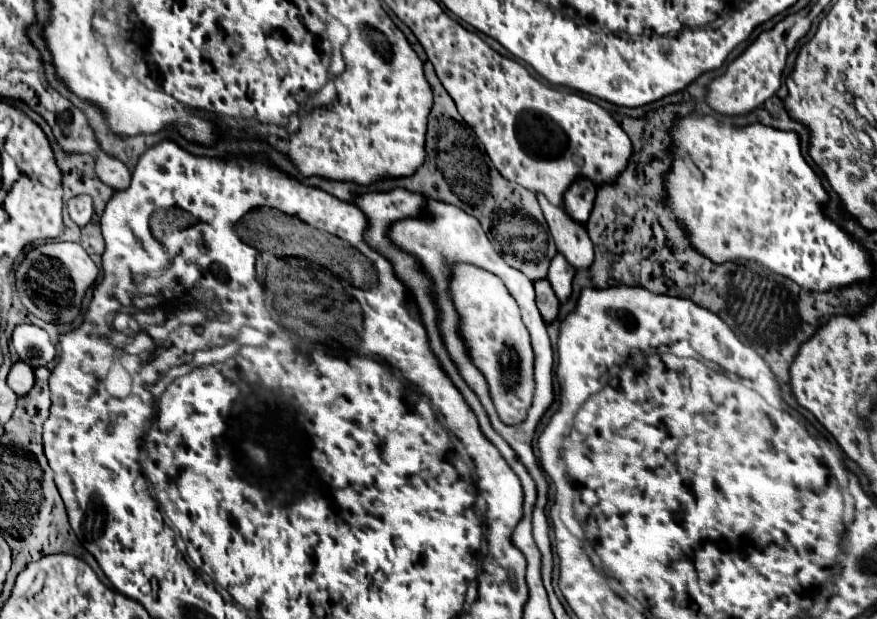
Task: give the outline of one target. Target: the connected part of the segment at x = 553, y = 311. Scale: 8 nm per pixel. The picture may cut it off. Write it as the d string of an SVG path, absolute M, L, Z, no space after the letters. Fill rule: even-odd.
M536 279L534 283L534 289L536 289L536 303L538 303L538 309L544 317L546 323L550 323L556 315L558 315L558 297L552 289L552 285L548 283L548 279Z

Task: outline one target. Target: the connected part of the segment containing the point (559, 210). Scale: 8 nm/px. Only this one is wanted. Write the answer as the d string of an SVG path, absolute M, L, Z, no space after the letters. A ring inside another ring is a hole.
M544 195L536 197L544 211L544 217L548 221L558 251L568 259L572 267L576 269L590 267L594 259L594 245L588 237L586 225L570 219L570 215L566 215L566 209L562 205L552 205Z

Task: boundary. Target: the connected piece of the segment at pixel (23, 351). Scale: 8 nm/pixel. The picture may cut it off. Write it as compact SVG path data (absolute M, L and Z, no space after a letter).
M18 325L12 333L12 343L20 361L38 369L54 359L54 345L48 339L48 333L36 325Z

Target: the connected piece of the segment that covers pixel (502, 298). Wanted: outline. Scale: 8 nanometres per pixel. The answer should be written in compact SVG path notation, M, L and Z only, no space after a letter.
M470 263L450 265L448 293L460 317L458 335L464 341L470 361L488 383L490 399L500 421L506 425L522 423L534 397L534 351L516 299L500 277Z

